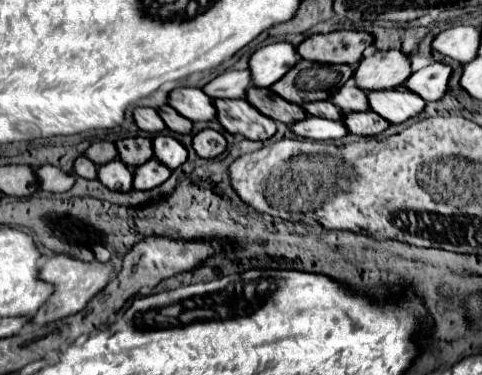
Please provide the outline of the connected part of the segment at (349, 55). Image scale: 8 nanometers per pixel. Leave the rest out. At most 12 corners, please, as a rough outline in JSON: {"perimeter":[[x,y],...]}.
{"perimeter":[[338,30],[308,36],[304,60],[356,64],[374,38]]}

